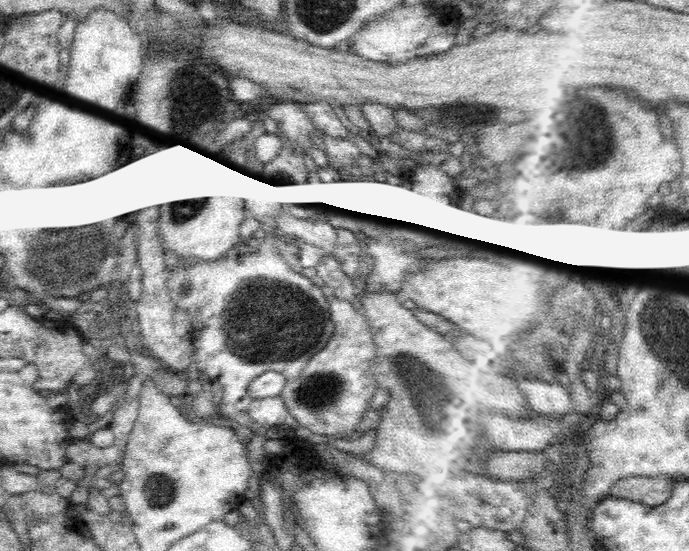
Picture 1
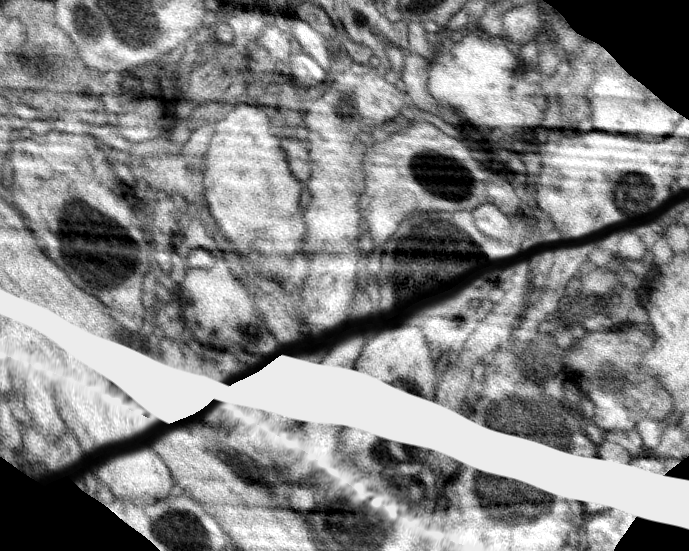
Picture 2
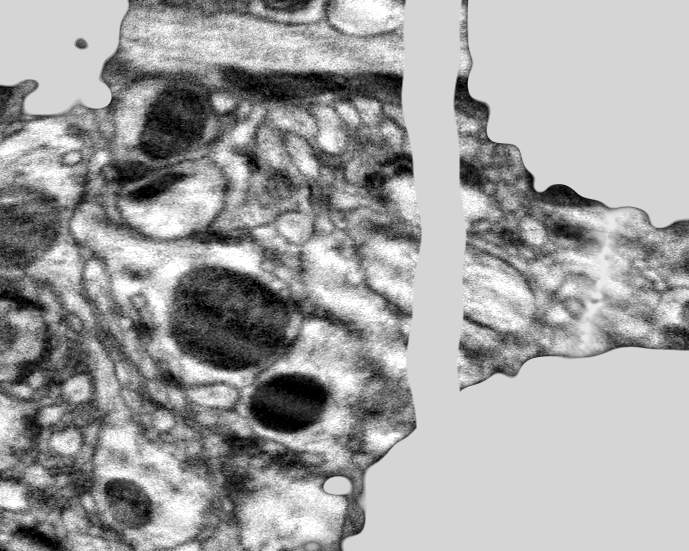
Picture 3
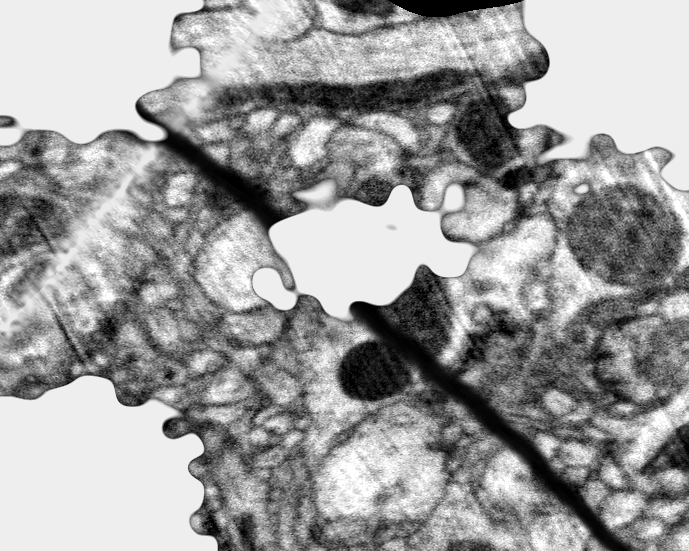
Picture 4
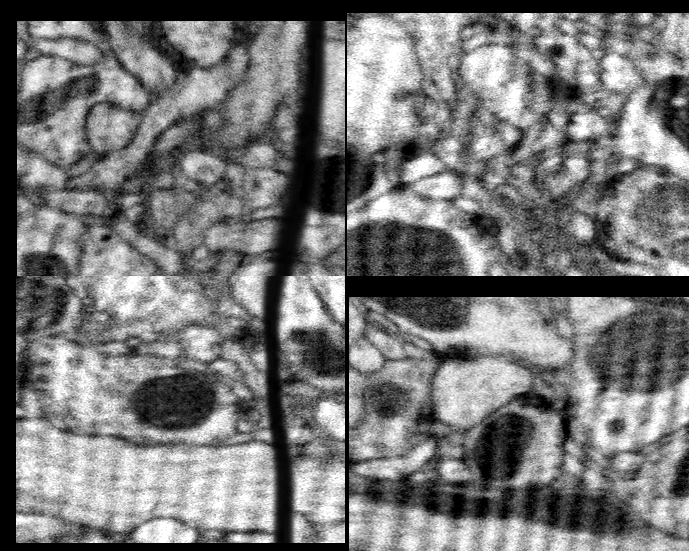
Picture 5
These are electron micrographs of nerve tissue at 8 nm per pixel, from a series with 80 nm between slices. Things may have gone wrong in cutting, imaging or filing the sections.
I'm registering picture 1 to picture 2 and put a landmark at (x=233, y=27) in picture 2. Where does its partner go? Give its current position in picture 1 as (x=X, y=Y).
(x=592, y=388)

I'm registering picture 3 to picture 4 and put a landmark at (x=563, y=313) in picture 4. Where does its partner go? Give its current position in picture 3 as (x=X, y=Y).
(x=70, y=293)

